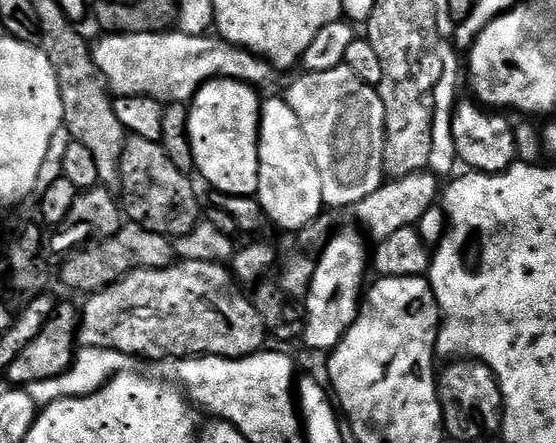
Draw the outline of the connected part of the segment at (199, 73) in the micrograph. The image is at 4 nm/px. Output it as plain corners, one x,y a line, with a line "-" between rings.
167,32
165,34
106,34
92,49
95,66
102,75
111,95
148,96
158,102
189,103
197,90
213,78
231,78
247,82
255,88
276,74
265,58
225,42
217,36
204,34
184,34

